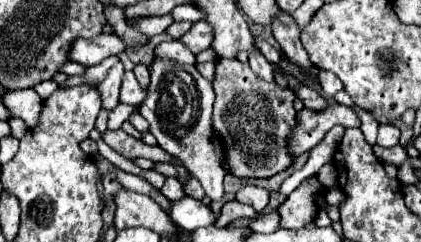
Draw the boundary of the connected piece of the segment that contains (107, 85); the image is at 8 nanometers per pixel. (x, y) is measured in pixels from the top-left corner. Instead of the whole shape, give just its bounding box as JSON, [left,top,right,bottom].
[97,65,123,111]

